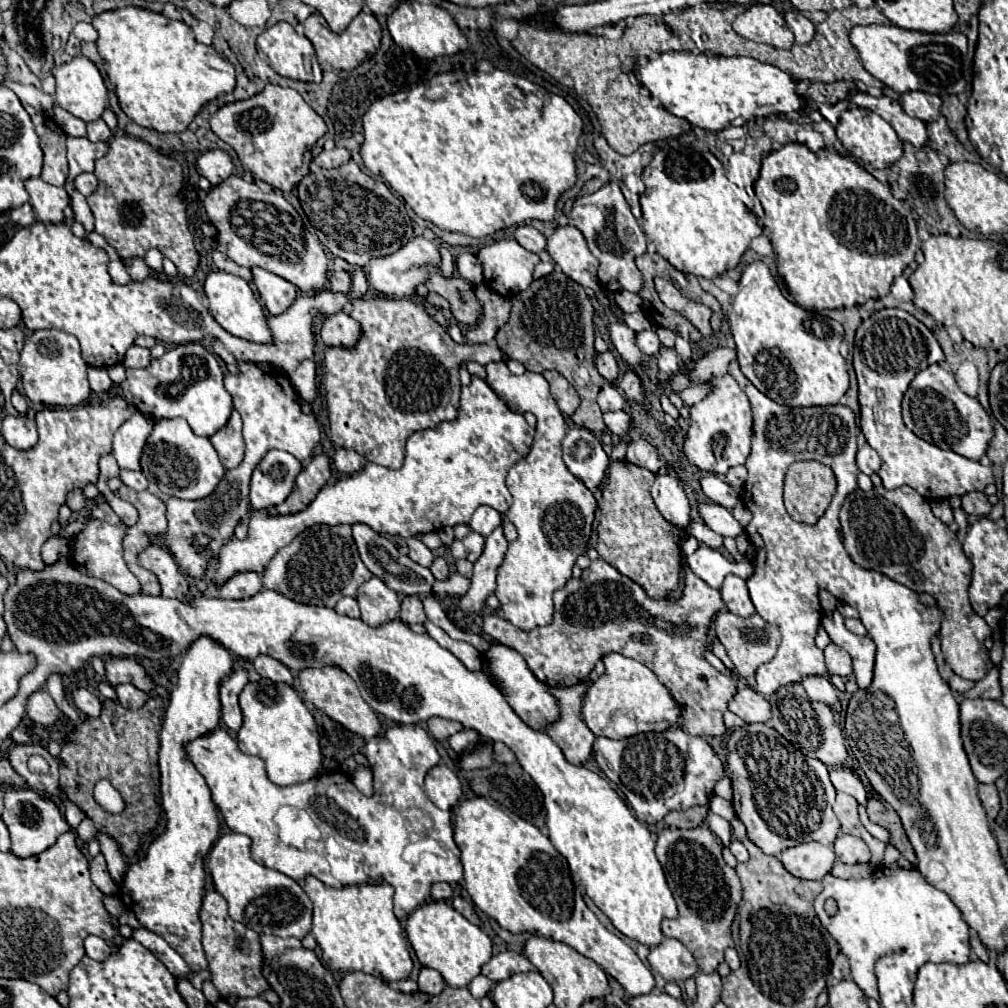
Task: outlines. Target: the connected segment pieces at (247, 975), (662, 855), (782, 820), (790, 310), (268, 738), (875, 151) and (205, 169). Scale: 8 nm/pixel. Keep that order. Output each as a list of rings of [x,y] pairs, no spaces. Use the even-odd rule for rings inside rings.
[[[211,890],[203,896],[203,906],[199,912],[201,924],[203,924],[203,948],[209,962],[209,972],[213,986],[217,988],[221,998],[247,998],[247,996],[261,996],[269,984],[265,980],[263,972],[263,948],[259,942],[259,934],[245,928],[241,922],[231,920],[227,912],[225,898]]]
[[[707,826],[693,830],[665,828],[657,838],[655,854],[679,908],[679,916],[675,920],[663,920],[663,934],[679,940],[695,956],[701,972],[715,972],[723,962],[725,948],[733,946],[731,924],[735,920],[739,900],[743,898],[743,888],[735,868],[727,866],[721,856],[721,842]]]
[[[745,724],[743,728],[733,730],[727,738],[727,768],[733,782],[735,814],[745,824],[747,838],[765,854],[779,854],[803,842],[819,842],[823,846],[831,846],[835,842],[841,828],[837,816],[831,810],[835,788],[821,760],[807,758],[767,724]]]
[[[753,262],[745,266],[729,324],[737,344],[741,372],[759,392],[777,404],[799,408],[831,406],[849,390],[845,358],[839,354],[843,326],[819,312],[809,312],[789,302],[777,288],[767,264]]]
[[[271,680],[249,682],[239,694],[243,710],[243,726],[237,732],[239,750],[263,758],[267,776],[277,786],[293,786],[315,778],[321,772],[321,748],[319,732],[311,712],[305,708],[299,694],[287,684],[275,684]]]
[[[849,108],[841,114],[839,124],[837,124],[837,138],[841,140],[841,144],[845,146],[845,150],[849,150],[853,156],[857,156],[859,160],[863,160],[865,164],[873,166],[873,168],[887,168],[893,162],[897,162],[903,154],[903,142],[899,140],[899,136],[895,134],[895,130],[877,114],[863,110],[863,108]]]
[[[209,150],[197,158],[197,172],[205,176],[213,186],[227,180],[233,172],[231,156],[223,150]]]

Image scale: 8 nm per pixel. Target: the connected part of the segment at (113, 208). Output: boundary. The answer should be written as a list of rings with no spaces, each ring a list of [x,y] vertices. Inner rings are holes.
[[[115,136],[109,142],[109,152],[95,162],[95,176],[99,176],[99,188],[87,198],[87,204],[91,206],[91,212],[95,216],[95,232],[103,234],[121,258],[145,256],[149,248],[159,248],[167,258],[173,260],[181,276],[191,278],[199,266],[199,252],[189,230],[183,198],[177,194],[183,178],[179,162],[169,156],[163,156],[159,150],[151,148],[151,144],[145,144],[143,140],[131,136]]]

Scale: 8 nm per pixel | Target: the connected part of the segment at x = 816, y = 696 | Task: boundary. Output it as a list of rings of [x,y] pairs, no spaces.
[[[805,676],[803,686],[807,690],[807,696],[813,702],[823,702],[823,704],[833,704],[837,700],[837,690],[829,682],[827,676]]]

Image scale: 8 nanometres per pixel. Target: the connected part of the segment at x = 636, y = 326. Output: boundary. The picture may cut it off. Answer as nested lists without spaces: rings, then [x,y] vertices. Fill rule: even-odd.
[[[611,310],[611,314],[615,314],[619,320],[623,320],[631,330],[635,330],[635,332],[643,332],[643,330],[647,330],[647,328],[655,328],[649,320],[647,320],[647,316],[643,314],[643,312],[635,312],[635,314],[625,314],[625,316],[619,316],[619,312],[615,312],[615,310]]]

